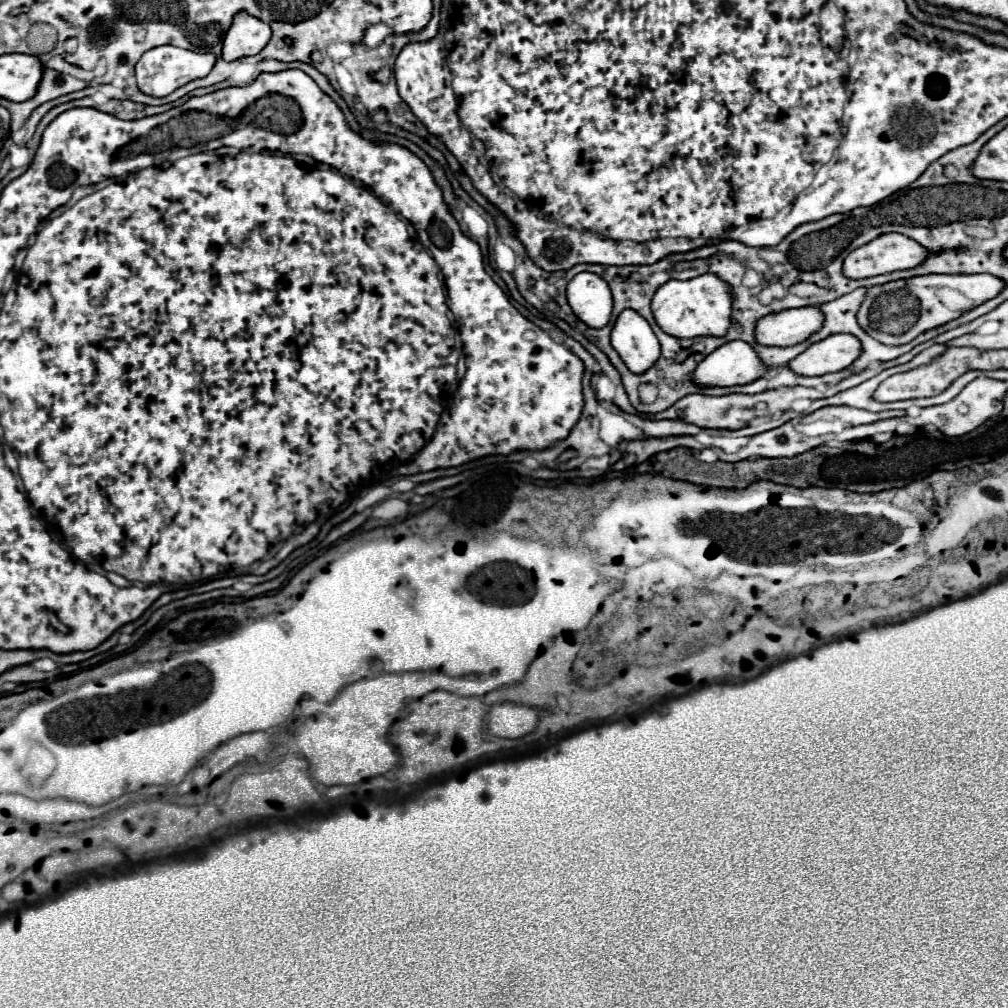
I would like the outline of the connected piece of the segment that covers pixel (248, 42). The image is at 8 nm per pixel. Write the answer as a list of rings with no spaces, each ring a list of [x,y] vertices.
[[[241,12],[235,16],[233,26],[225,34],[221,58],[225,62],[233,62],[245,56],[259,54],[267,46],[269,38],[271,38],[269,24]]]

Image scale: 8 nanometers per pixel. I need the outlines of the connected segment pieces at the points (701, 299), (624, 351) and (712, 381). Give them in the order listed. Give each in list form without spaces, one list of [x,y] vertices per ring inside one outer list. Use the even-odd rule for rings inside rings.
[[[703,274],[691,280],[665,282],[651,300],[655,322],[661,330],[675,338],[695,336],[725,336],[731,324],[731,292],[729,286],[713,274]]]
[[[623,310],[611,330],[611,344],[633,374],[647,372],[659,358],[659,340],[635,310]]]
[[[735,340],[723,344],[701,360],[701,364],[689,374],[689,380],[701,384],[701,388],[737,386],[757,380],[763,372],[765,366],[759,362],[755,350],[747,342]]]

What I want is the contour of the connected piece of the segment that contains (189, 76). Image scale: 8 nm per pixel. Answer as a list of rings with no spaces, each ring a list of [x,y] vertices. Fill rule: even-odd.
[[[157,46],[157,48],[147,50],[141,56],[141,60],[135,66],[135,78],[137,78],[137,86],[141,92],[161,98],[197,78],[205,78],[213,66],[215,66],[213,54],[197,54],[191,50],[177,48],[177,46]]]

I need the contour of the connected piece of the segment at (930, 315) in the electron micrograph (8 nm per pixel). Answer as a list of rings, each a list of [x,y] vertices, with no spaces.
[[[929,274],[895,280],[867,288],[865,300],[859,306],[857,322],[877,342],[885,346],[907,344],[925,330],[943,326],[985,300],[997,296],[1003,282],[991,274]]]

